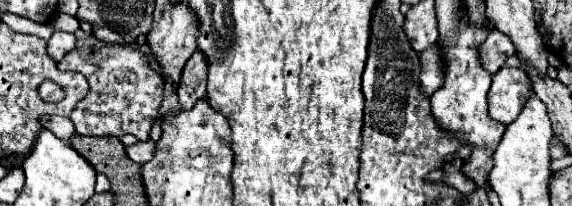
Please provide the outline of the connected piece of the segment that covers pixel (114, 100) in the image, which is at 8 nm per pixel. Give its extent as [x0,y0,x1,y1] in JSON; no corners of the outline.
[59,43,163,141]

